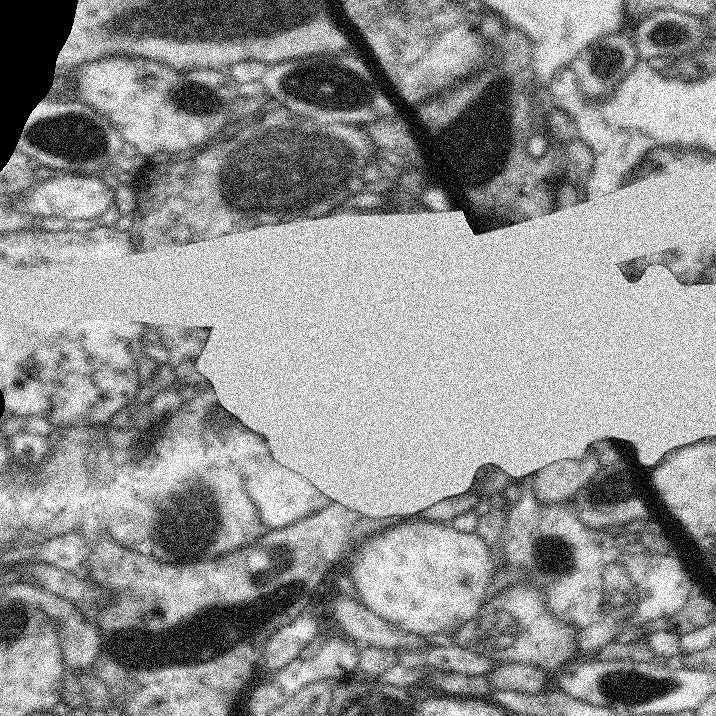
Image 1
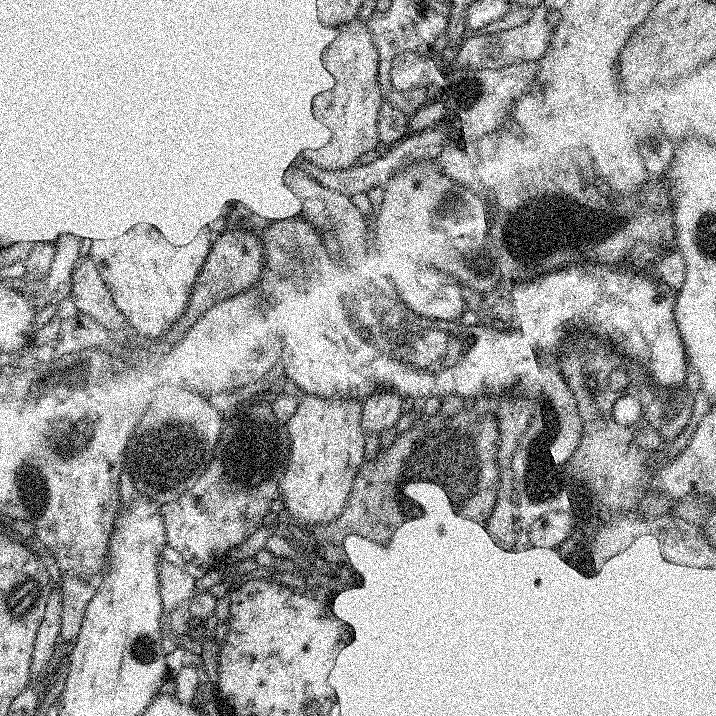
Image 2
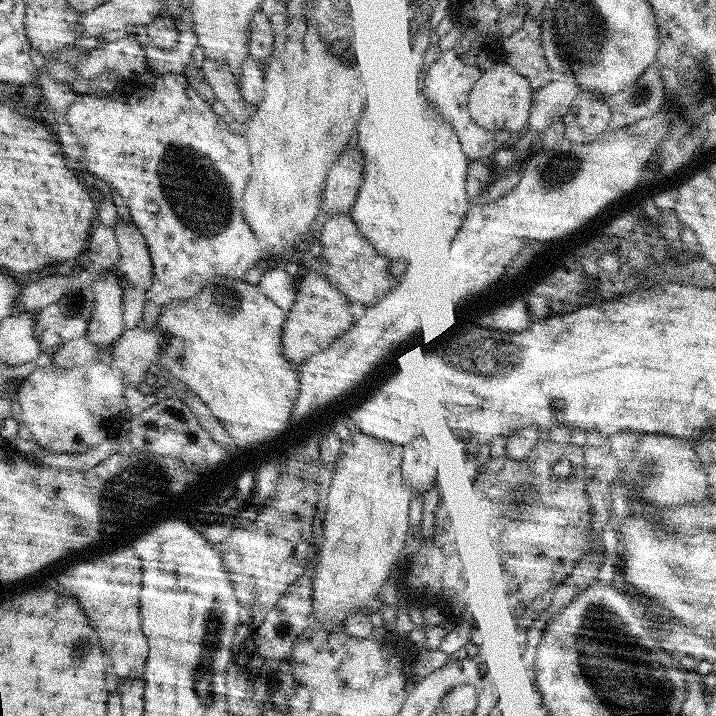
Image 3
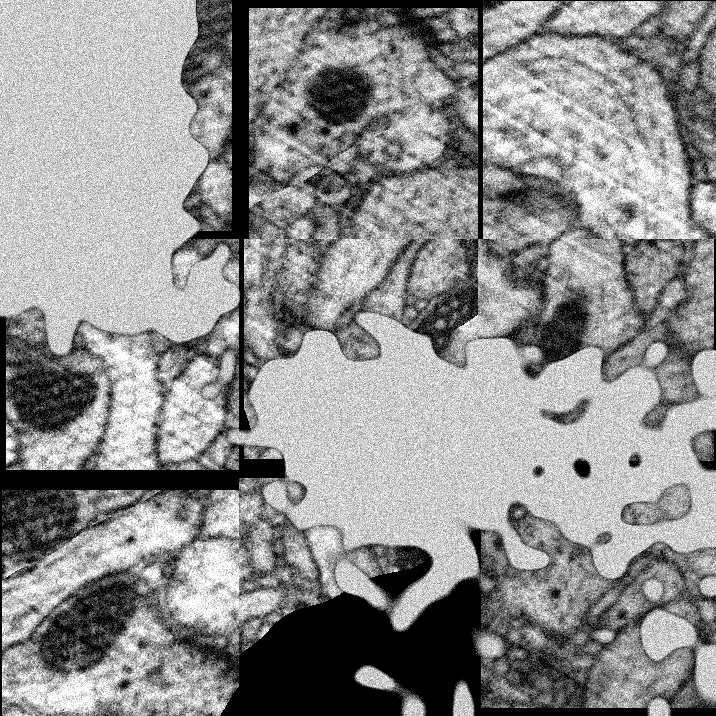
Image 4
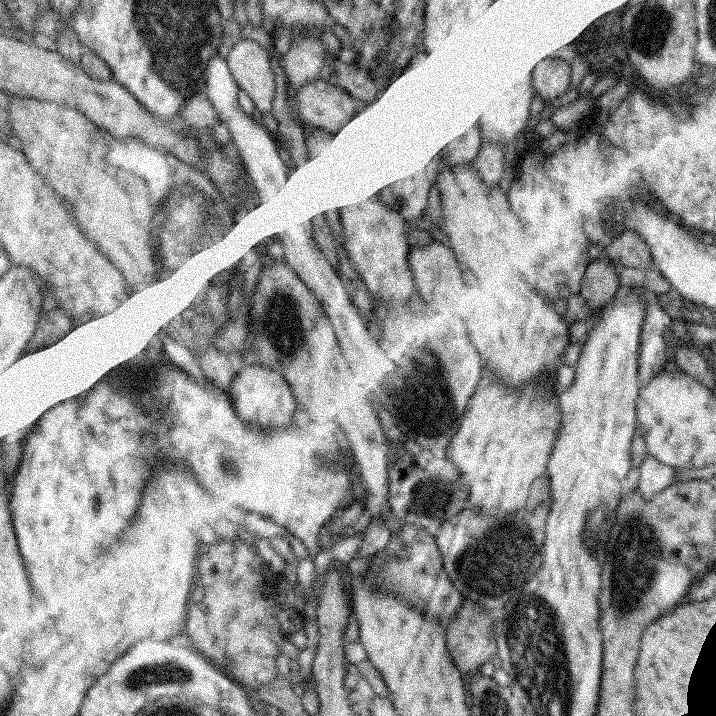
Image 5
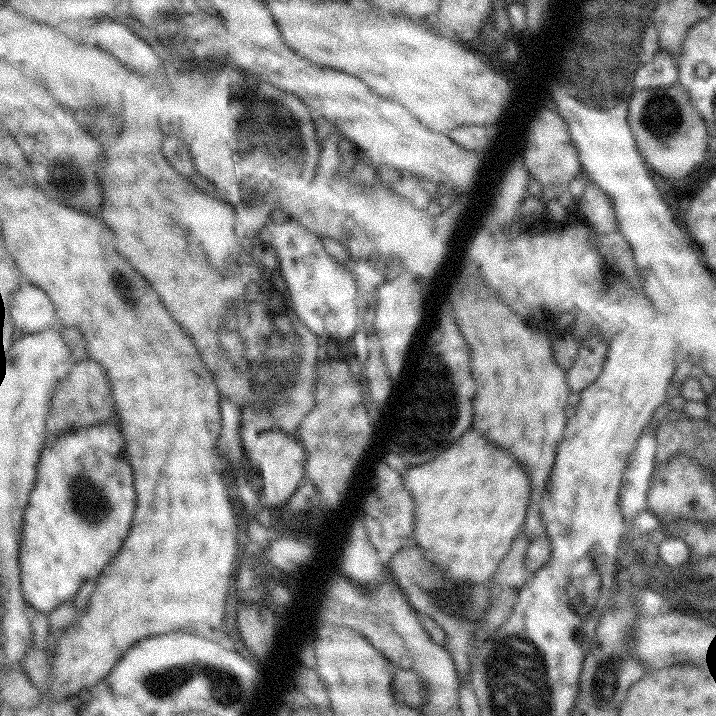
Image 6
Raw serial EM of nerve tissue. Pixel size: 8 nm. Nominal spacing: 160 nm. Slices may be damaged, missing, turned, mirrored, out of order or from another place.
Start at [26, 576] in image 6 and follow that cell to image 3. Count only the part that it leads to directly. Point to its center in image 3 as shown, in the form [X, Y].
[672, 362]

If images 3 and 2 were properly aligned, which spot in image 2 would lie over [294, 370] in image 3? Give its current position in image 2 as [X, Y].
[215, 293]

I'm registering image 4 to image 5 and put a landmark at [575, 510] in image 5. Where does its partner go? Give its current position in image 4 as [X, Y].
[74, 556]

